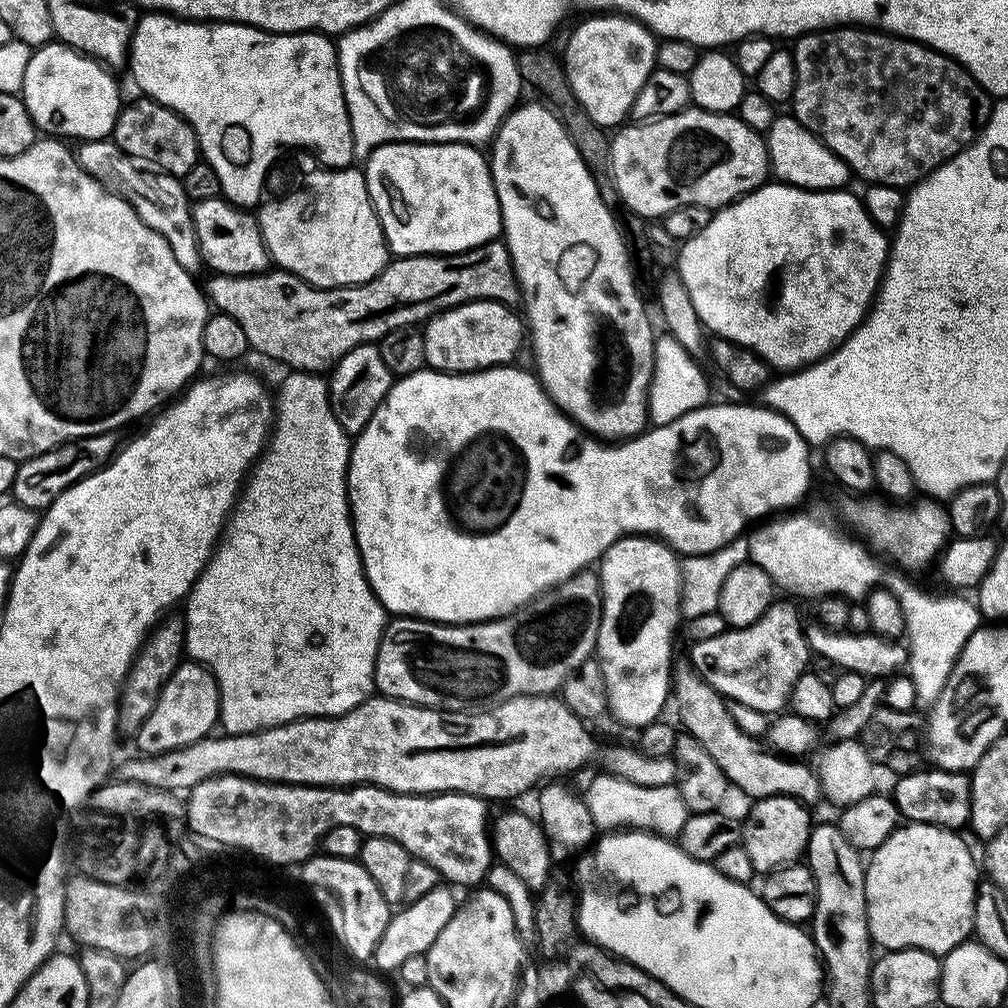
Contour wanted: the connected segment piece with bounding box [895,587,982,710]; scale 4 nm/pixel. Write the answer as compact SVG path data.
M899 587L895 593L908 617L906 647L909 653L906 672L914 682L917 705L928 710L942 694L970 634L981 627L982 613L973 601L971 604L960 596L926 596L920 588Z

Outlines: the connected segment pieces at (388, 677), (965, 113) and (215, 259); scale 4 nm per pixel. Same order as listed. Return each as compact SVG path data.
M585 570L576 573L563 584L557 584L535 600L509 612L507 616L498 616L494 620L486 620L479 624L438 624L435 620L419 618L396 618L384 629L384 637L380 639L376 655L376 683L379 695L389 696L391 700L405 700L408 704L421 704L424 708L441 708L444 712L466 712L469 710L487 710L504 700L515 696L547 696L563 689L566 678L571 676L582 662L589 659L596 651L596 639L600 633L600 619L604 613L604 601L601 591L601 577L595 571Z
M800 36L790 44L792 58L796 63L796 85L790 101L791 115L803 128L808 128L821 140L830 151L842 162L846 162L853 173L856 172L868 184L885 184L891 188L907 189L913 181L924 179L932 169L955 156L961 148L972 143L977 132L987 121L990 111L990 97L977 84L967 68L955 64L950 58L942 54L923 48L921 44L911 44L909 41L893 38L893 40L879 40L876 36Z
M220 196L195 201L191 205L192 229L196 231L196 241L200 247L200 258L205 265L213 269L213 273L221 276L259 276L261 272L269 271L270 257L268 248L264 245L260 221L251 211L241 210L235 204L229 204Z

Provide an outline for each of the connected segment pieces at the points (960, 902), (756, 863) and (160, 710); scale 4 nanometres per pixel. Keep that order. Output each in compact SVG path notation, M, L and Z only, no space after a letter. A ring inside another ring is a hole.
M908 822L897 828L894 834L890 834L890 838L886 838L886 842L882 842L882 846L878 846L871 853L872 861L870 859L867 861L866 871L864 873L866 910L868 911L868 929L870 930L873 941L879 947L881 944L881 949L920 948L924 952L945 954L948 951L954 950L956 946L973 935L972 919L974 918L974 906L976 905L976 885L978 883L976 864L978 868L978 860L977 857L976 860L972 857L972 852L968 849L967 842L960 835L961 833L959 831L942 828L939 824L913 824Z
M764 796L751 805L748 821L742 824L742 847L750 854L756 874L775 872L786 864L799 861L807 853L814 821L807 807L793 796Z
M182 662L174 670L174 674L165 682L160 691L160 697L156 699L154 710L142 722L142 726L134 733L137 753L145 756L161 756L163 752L172 752L175 748L185 748L194 742L205 739L213 727L217 727L220 719L220 687L216 685L216 678L210 669L195 662Z

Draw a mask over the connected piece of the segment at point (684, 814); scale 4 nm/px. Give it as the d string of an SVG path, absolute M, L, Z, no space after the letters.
M615 774L596 776L582 792L584 805L590 810L590 818L600 830L643 830L665 838L679 837L690 815L690 809L679 787L638 786Z

